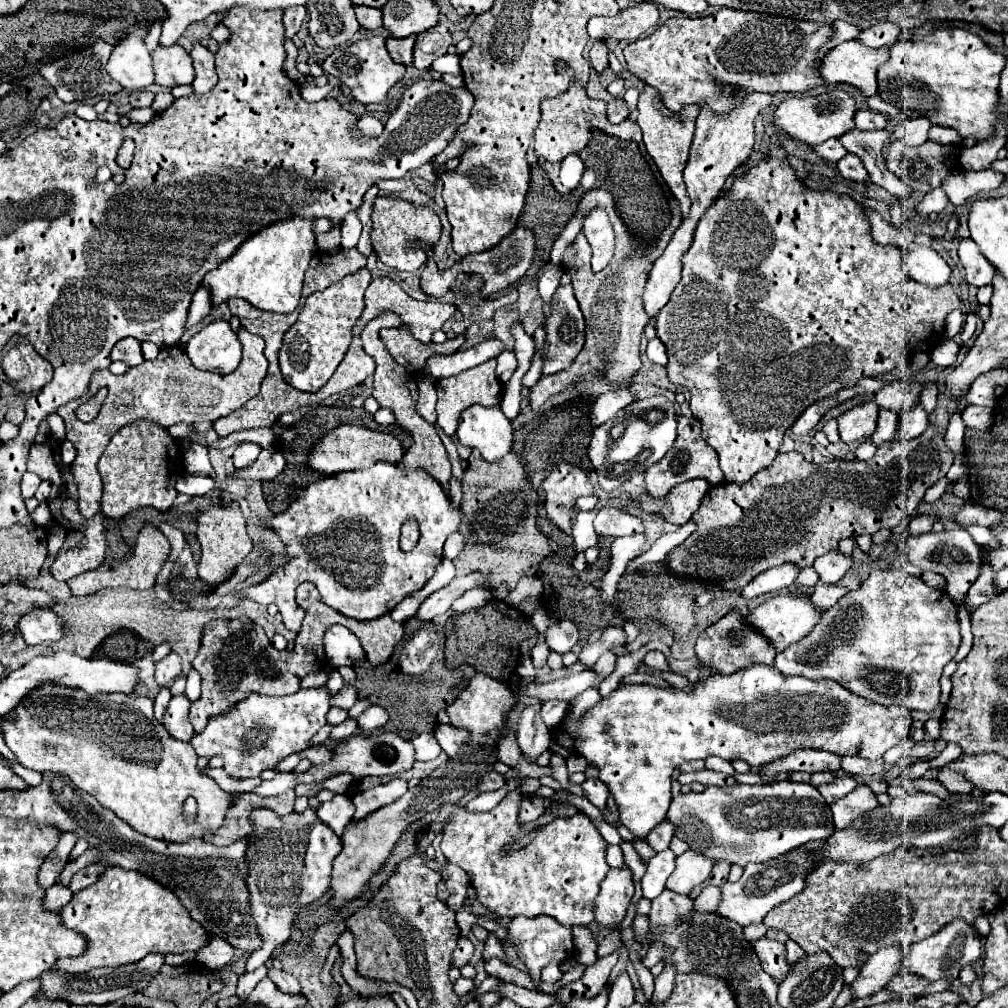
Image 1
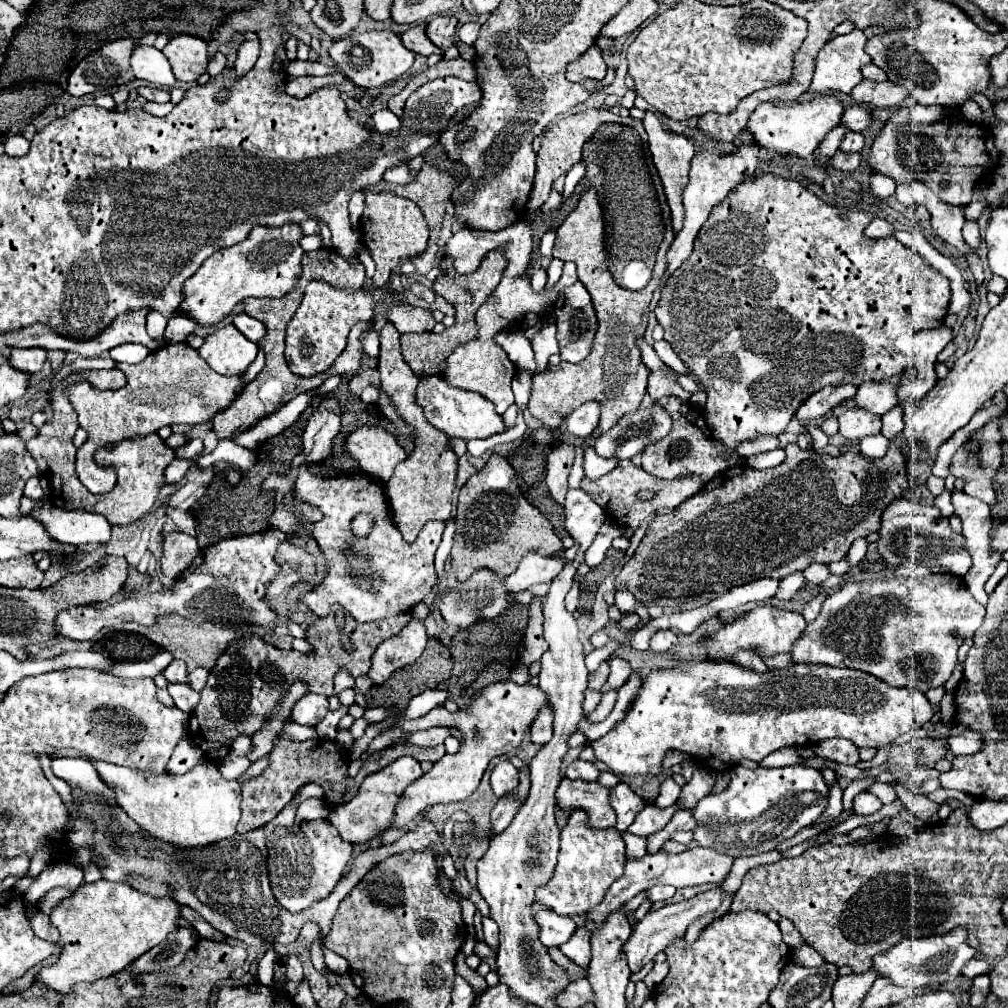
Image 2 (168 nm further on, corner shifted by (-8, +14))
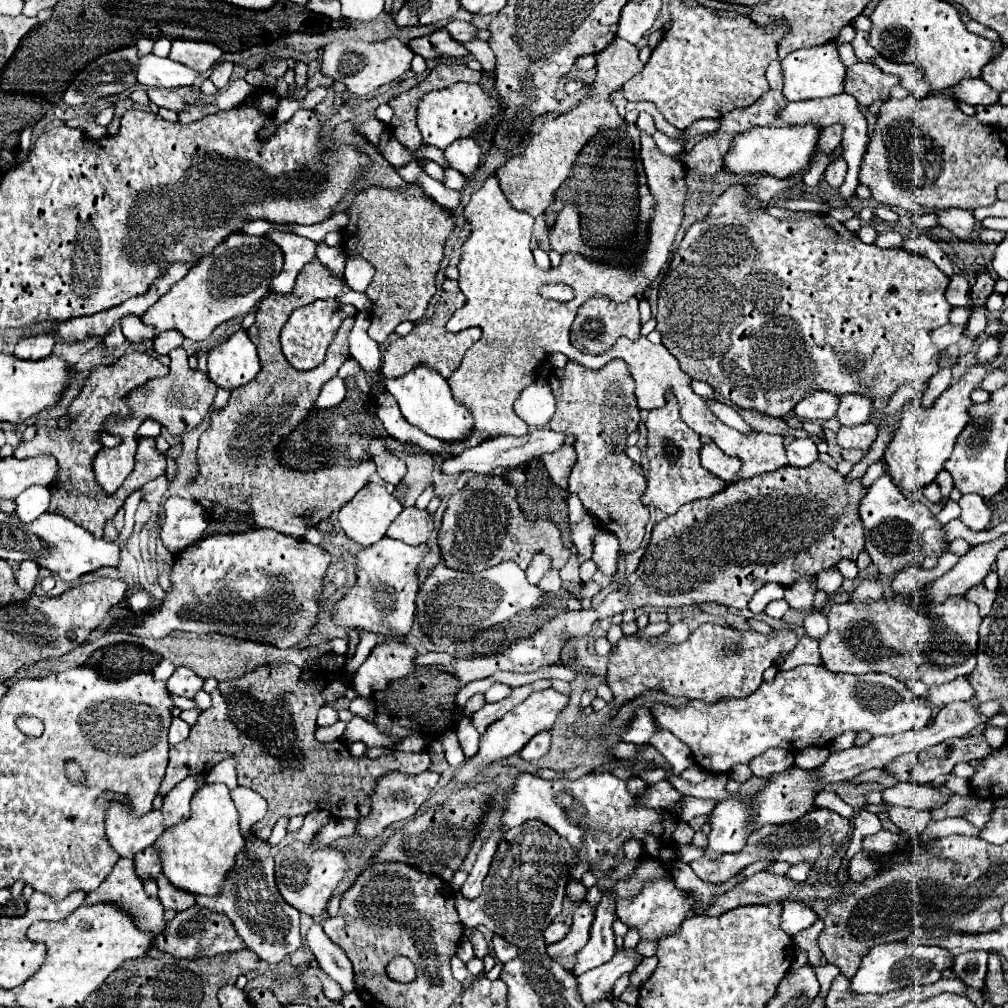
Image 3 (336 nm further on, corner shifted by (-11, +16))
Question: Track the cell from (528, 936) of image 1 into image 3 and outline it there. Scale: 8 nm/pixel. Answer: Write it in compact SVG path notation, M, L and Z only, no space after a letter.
M552 922L544 930L544 940L546 940L546 944L554 944L554 942L562 940L568 932L570 932L570 926L568 924L564 924L564 922Z

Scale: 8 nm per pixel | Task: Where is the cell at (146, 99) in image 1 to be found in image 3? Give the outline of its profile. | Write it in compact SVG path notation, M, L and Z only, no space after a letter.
M152 88L148 90L148 96L150 96L150 102L160 106L160 108L168 108L176 114L180 114L184 108L186 108L186 100L182 96L178 96L174 90L158 90L158 88Z

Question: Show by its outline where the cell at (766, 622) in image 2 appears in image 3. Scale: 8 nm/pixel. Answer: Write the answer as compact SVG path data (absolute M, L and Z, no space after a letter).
M702 624L688 640L682 644L668 646L658 638L640 640L636 636L624 636L616 650L610 654L606 684L614 694L612 714L618 712L626 702L644 696L646 692L666 692L670 696L682 696L692 700L702 700L706 704L716 704L720 700L746 698L758 690L762 684L762 672L776 662L782 652L792 650L798 638L790 630L776 630L774 636L764 636L758 632L744 632L744 652L740 656L716 656L716 644L724 644L732 632L724 626Z

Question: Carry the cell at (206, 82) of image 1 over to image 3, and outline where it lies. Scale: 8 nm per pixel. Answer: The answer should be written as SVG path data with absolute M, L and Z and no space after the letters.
M224 62L224 64L216 64L216 68L212 68L212 72L210 72L210 80L212 80L212 84L216 86L216 88L226 88L228 86L228 82L230 82L230 74L232 74L232 64L228 64L228 62Z

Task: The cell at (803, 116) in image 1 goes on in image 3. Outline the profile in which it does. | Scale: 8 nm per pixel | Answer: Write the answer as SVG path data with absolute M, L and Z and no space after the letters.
M812 124L808 126L788 126L788 128L766 128L758 126L746 134L736 136L732 140L728 154L724 156L724 170L740 176L774 176L774 178L788 178L802 170L814 154L816 140L820 130Z

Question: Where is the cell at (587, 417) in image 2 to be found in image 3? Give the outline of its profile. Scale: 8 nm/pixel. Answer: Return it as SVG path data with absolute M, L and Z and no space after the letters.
M530 430L528 436L500 436L496 440L488 440L488 442L482 442L474 448L466 448L464 452L444 460L440 464L440 470L444 474L460 474L460 472L476 472L476 474L490 474L494 468L516 468L528 460L534 460L534 458L540 458L542 454L548 454L548 452L556 452L562 444L564 444L564 438L566 434L562 432L554 432L554 430Z

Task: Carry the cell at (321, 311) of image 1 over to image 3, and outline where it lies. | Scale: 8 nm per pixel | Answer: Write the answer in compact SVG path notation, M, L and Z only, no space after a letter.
M316 300L308 306L296 308L292 312L292 316L288 318L288 322L282 328L280 334L280 342L282 342L282 352L286 356L286 360L296 368L296 370L312 370L316 368L320 362L324 362L324 354L328 344L332 342L332 336L336 334L336 328L342 324L344 318L348 316L356 316L356 308L354 306L344 306L338 304L336 300Z

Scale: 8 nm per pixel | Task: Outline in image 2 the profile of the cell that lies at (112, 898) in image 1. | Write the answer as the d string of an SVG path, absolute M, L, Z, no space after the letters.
M103 878L93 884L83 884L51 912L51 924L55 924L61 934L63 952L53 966L37 974L37 980L65 994L75 982L93 982L121 972L171 932L177 932L179 918L181 904L171 892L167 896L151 896L135 890L127 882L109 882Z

